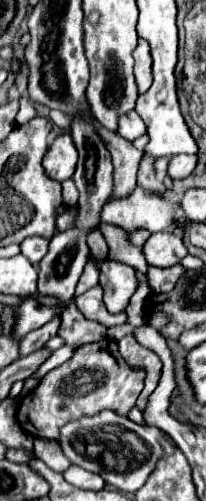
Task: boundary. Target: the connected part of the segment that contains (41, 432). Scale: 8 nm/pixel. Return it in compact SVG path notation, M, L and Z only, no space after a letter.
M103 338L95 344L85 344L77 348L65 364L47 372L39 386L19 402L17 422L35 438L55 440L63 424L83 414L95 414L103 408L111 408L117 414L127 416L143 388L143 378L145 372L129 368L129 364L125 364L125 360L119 356L115 340Z

